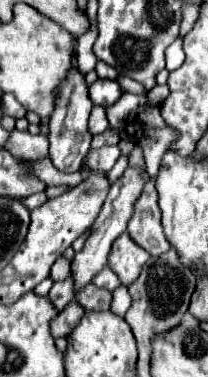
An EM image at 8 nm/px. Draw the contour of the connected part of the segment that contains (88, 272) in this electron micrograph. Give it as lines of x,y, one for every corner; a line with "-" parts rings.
128,166
124,170
124,174
112,184
110,188
110,194
100,210
100,216
98,220
94,222
94,228
84,244
84,248
80,252
76,252
74,260
72,260
72,278
74,278
74,294
78,290
82,290
86,284
92,282
92,278
108,264
108,254
110,254
110,248
112,248
112,242
122,234
126,232
126,226
130,222
130,216
134,214
134,204
136,200
140,198
142,194
142,188
144,188
146,180
142,178
142,170
140,168
134,168
134,166

